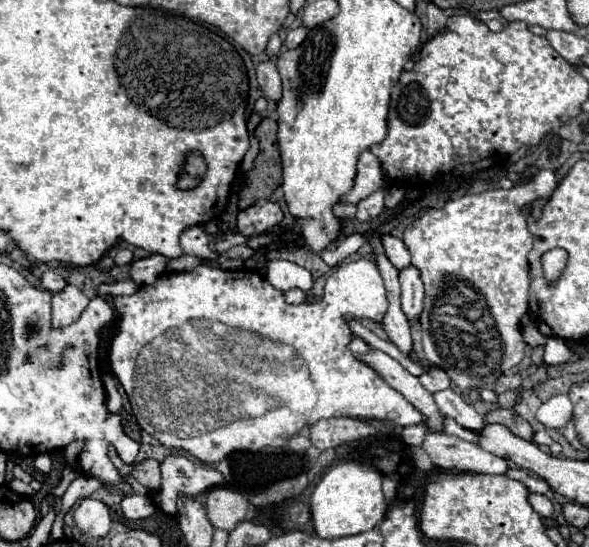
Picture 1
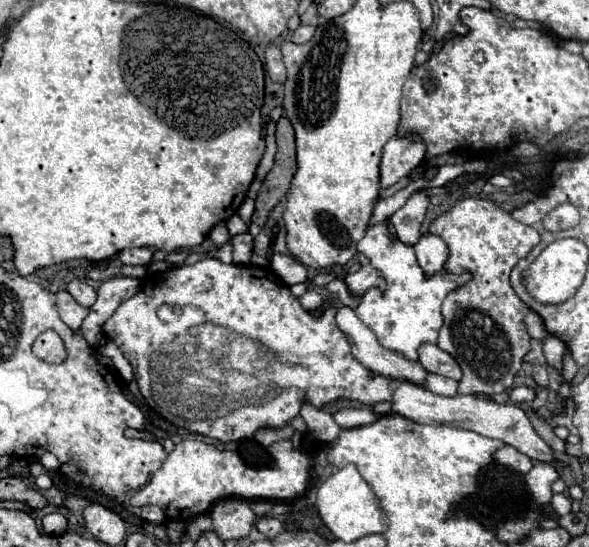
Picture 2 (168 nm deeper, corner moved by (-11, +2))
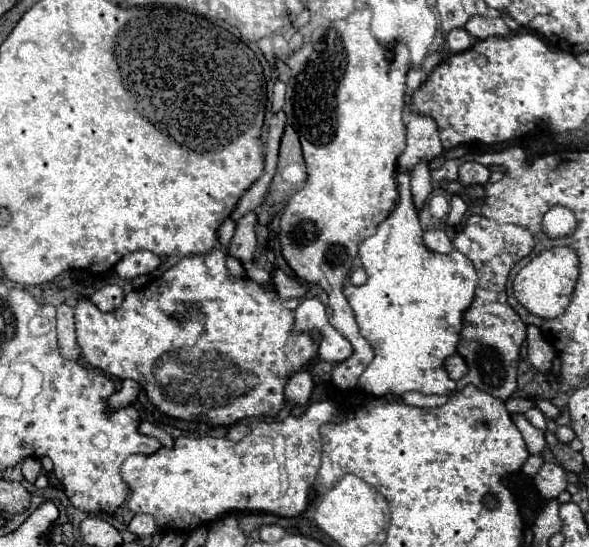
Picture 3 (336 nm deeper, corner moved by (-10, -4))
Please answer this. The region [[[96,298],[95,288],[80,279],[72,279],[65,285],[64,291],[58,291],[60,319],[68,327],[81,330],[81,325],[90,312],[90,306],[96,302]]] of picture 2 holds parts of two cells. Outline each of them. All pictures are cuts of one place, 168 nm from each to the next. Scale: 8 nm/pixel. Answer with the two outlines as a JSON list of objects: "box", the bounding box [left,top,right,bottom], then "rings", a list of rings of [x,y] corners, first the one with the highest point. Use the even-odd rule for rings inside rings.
[{"box":[64,278,97,308],"rings":[[[75,278],[69,281],[64,290],[68,291],[80,305],[85,305],[85,307],[90,308],[96,302],[97,290],[80,279]]]},{"box":[58,290,90,330],"rings":[[[64,290],[58,291],[58,311],[65,325],[74,330],[81,330],[81,325],[88,316],[90,308],[80,305],[68,291]]]}]

